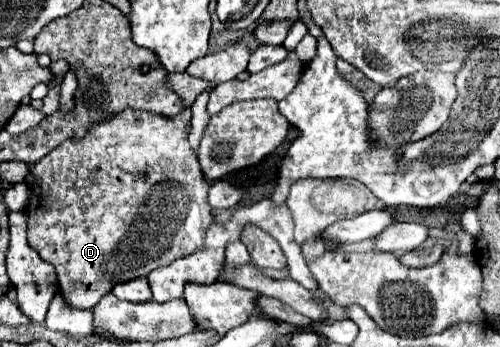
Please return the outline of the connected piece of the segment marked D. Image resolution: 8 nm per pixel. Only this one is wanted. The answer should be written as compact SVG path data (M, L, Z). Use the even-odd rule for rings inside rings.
M125 110L121 114L117 114L115 118L111 118L109 122L101 122L99 126L95 126L85 138L81 140L65 140L63 144L59 144L55 150L51 150L45 158L41 158L37 164L33 164L33 176L37 178L35 184L29 186L31 194L29 194L29 202L25 208L27 214L27 244L37 250L37 254L53 264L55 272L57 272L57 280L59 280L59 290L63 290L65 300L75 306L75 308L93 308L103 294L111 292L111 288L117 282L125 282L125 280L133 280L133 278L141 278L147 276L151 270L161 268L173 260L177 260L177 256L189 256L193 252L197 252L197 248L201 248L203 240L205 240L205 228L209 228L209 224L213 224L213 214L211 208L207 204L207 182L203 180L203 172L199 166L197 156L193 154L189 142L187 142L187 132L185 126L189 122L191 112L183 112L175 118L163 118L157 116L153 112L143 112L143 110Z

